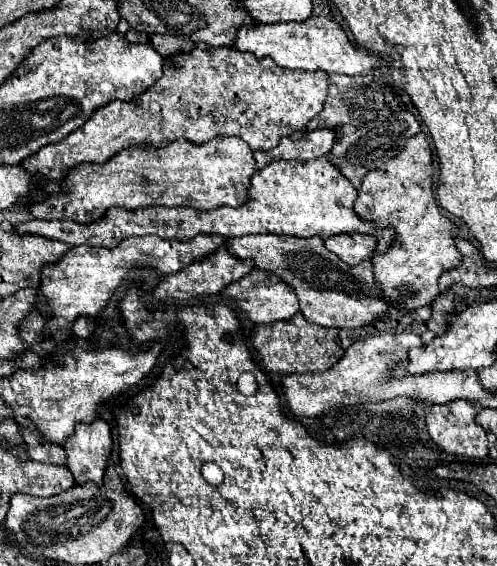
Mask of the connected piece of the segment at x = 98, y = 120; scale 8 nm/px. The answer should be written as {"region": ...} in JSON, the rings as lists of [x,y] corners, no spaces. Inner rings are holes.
{"region":[[[198,45],[192,53],[180,53],[164,59],[162,77],[148,87],[144,93],[136,95],[132,101],[112,101],[104,107],[96,109],[94,115],[78,129],[66,135],[56,145],[42,147],[36,155],[22,161],[24,169],[32,175],[40,173],[50,181],[64,181],[66,171],[78,163],[106,163],[118,151],[128,147],[164,147],[176,139],[186,139],[194,145],[208,143],[212,137],[240,137],[250,145],[250,149],[270,151],[274,149],[284,135],[292,131],[302,131],[310,119],[314,119],[324,105],[324,97],[328,93],[328,75],[324,71],[288,71],[276,67],[272,59],[256,59],[248,53],[232,51],[230,47],[212,47]]]}

